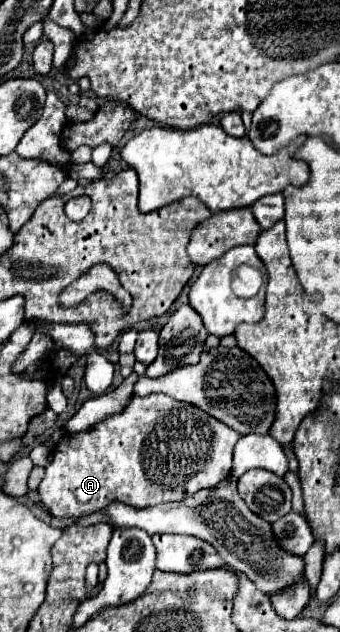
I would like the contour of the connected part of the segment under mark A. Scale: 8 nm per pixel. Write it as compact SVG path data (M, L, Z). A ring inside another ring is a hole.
M134 394L120 414L98 422L86 432L62 436L52 452L50 464L44 468L46 474L38 486L38 494L48 512L58 518L94 514L114 500L134 508L148 508L162 502L182 500L202 488L212 488L230 476L232 452L238 438L242 438L242 434L196 406L172 400L166 394L150 394L144 398Z

